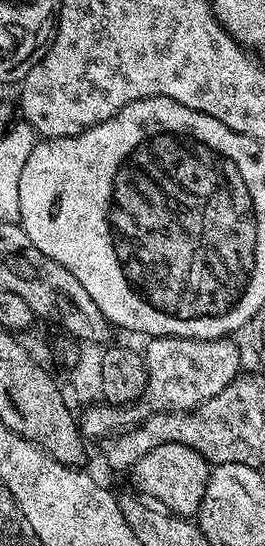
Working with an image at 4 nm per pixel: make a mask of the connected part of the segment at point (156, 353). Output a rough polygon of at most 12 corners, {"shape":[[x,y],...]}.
{"shape":[[229,337],[150,338],[146,391],[87,406],[83,439],[195,410],[239,377]]}

